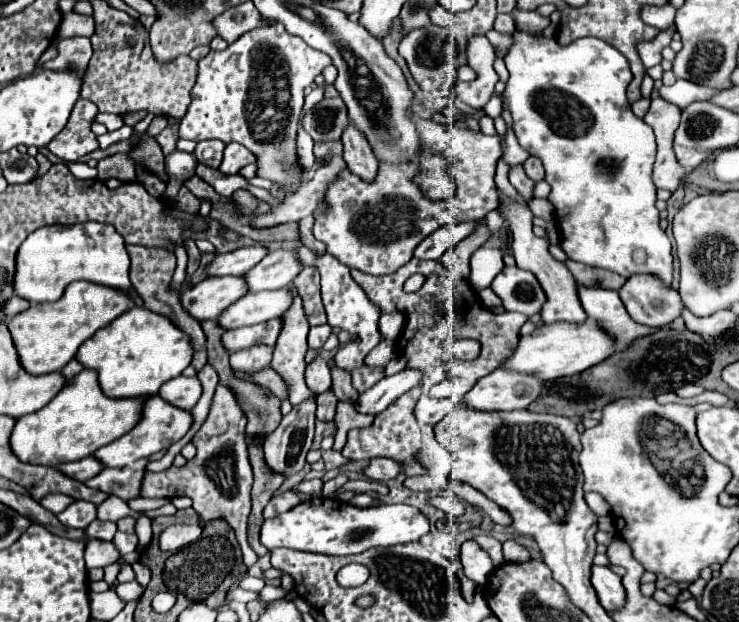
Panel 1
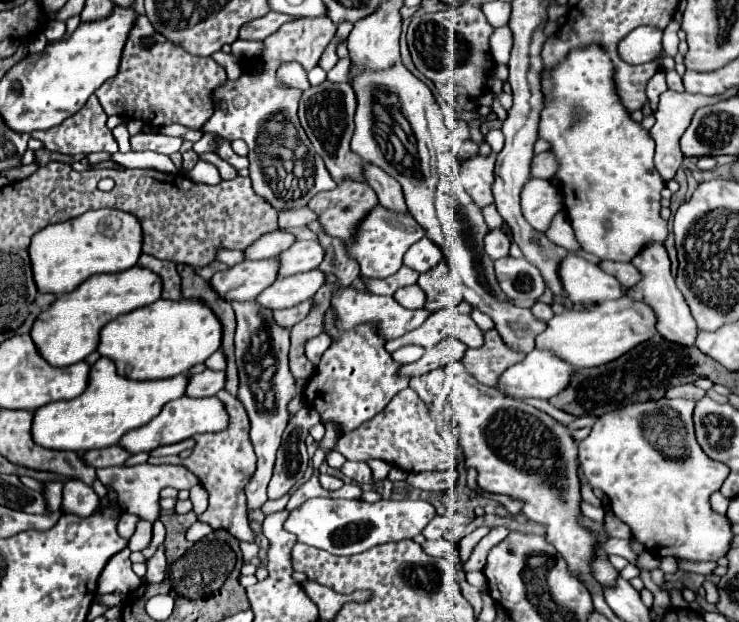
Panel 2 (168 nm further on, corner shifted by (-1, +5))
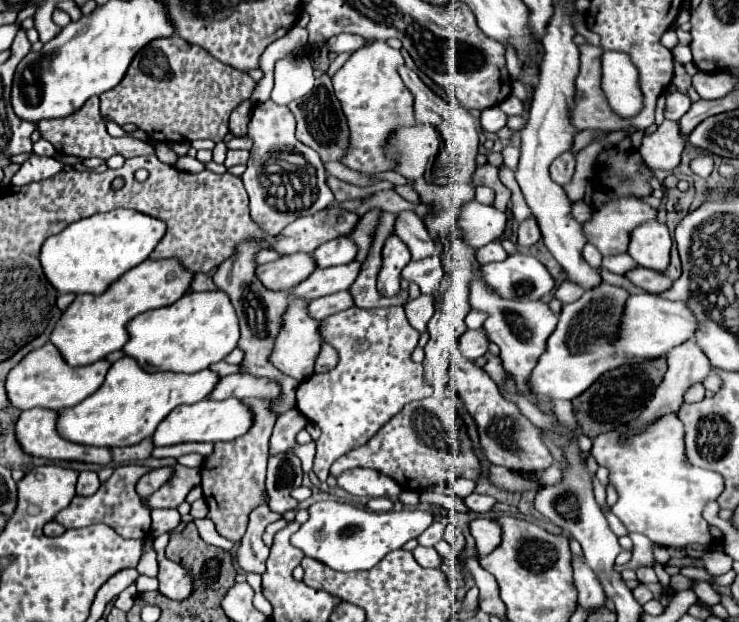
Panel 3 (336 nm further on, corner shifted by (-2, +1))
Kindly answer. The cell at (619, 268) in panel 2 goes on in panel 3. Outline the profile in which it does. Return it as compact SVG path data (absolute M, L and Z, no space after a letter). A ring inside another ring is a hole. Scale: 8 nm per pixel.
M634 267L632 271L626 271L626 279L630 279L636 287L648 293L660 293L672 285L672 281L666 275L660 275L652 269L642 269L642 267Z

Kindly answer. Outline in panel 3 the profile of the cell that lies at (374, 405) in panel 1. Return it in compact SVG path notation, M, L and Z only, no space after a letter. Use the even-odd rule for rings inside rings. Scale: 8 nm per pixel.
M484 329L466 331L456 347L458 353L462 353L466 359L478 359L488 351L488 333Z

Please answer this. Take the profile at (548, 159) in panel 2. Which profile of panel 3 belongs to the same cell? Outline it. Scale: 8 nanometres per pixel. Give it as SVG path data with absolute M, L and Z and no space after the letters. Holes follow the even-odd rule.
M566 151L566 153L558 155L558 157L552 161L552 165L550 165L550 177L552 177L552 181L556 181L556 183L560 183L560 185L564 185L564 183L570 181L570 177L572 177L572 173L574 173L572 159L574 159L574 155Z

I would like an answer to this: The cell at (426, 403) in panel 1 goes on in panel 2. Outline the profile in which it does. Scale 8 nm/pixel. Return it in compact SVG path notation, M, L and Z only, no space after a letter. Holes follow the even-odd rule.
M443 367L441 369L433 369L425 375L419 375L419 377L413 377L409 381L409 387L419 393L419 397L431 405L439 395L441 395L441 389L443 389L443 379L445 379L445 371Z

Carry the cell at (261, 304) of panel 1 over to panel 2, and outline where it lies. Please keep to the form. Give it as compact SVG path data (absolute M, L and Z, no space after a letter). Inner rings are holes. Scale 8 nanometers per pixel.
M311 269L307 273L297 273L297 275L277 279L273 287L267 287L257 297L257 303L261 303L263 307L273 307L273 309L293 307L301 301L311 299L317 293L317 289L325 283L325 279L327 275L319 269Z

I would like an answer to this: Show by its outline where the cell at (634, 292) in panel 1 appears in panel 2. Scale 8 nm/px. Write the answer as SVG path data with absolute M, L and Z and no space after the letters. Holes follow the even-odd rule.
M647 243L635 257L633 265L641 271L643 281L637 283L635 287L629 287L625 293L635 297L637 301L645 301L649 307L653 307L657 315L657 331L665 341L683 345L683 347L693 347L697 339L697 323L689 311L689 305L685 305L685 299L681 299L681 291L677 291L675 279L671 275L671 263L665 247L661 243Z

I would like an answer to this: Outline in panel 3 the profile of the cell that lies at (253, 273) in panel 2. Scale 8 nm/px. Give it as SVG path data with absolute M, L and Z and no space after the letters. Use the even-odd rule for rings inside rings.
M294 253L276 259L274 263L258 265L258 279L270 291L286 291L298 285L316 269L308 253Z

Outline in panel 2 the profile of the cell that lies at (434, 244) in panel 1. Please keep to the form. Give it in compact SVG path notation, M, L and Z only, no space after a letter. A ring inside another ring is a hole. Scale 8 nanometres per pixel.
M425 237L419 239L403 257L403 263L417 273L427 273L435 265L439 265L439 261L441 251L437 251L437 247L433 247L433 243L429 243L429 239Z

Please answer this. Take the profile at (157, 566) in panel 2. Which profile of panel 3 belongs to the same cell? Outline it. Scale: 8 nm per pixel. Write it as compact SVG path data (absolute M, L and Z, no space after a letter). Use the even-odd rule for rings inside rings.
M158 535L154 539L154 549L158 553L158 565L160 565L160 571L156 577L160 583L158 591L170 599L186 599L192 593L192 579L182 565L170 561L164 555L166 543L168 543L168 535Z

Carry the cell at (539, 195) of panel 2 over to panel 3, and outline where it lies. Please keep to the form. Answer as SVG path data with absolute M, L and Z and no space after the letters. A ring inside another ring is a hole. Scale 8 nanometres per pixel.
M530 215L526 221L520 223L518 227L518 245L522 247L530 247L534 243L538 243L542 239L542 233L538 231L538 221L534 221L534 217Z

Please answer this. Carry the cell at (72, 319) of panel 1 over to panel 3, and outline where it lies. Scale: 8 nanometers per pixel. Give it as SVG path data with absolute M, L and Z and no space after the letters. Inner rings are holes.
M164 259L164 261L144 261L138 267L130 269L126 275L122 275L118 281L114 281L106 293L102 295L76 295L72 305L62 313L62 319L58 319L50 343L58 347L62 359L72 365L90 365L98 359L104 359L108 353L118 351L126 339L126 323L134 319L136 315L148 311L172 305L178 301L186 289L190 287L192 273L186 271L176 259Z

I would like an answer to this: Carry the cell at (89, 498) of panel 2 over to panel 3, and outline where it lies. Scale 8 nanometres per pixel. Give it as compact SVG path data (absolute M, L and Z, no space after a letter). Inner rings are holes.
M82 471L78 475L78 485L76 485L76 495L94 495L98 491L100 481L94 471Z

